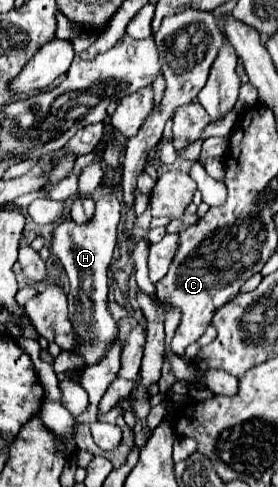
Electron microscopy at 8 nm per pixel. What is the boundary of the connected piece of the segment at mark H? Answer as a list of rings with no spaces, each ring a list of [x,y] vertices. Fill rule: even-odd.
[[[104,193],[98,197],[94,215],[88,219],[88,223],[78,225],[72,219],[64,219],[52,231],[50,249],[60,259],[70,279],[68,311],[74,329],[78,329],[78,335],[84,337],[76,353],[86,359],[86,367],[98,363],[106,355],[112,339],[118,335],[118,323],[114,323],[112,315],[108,313],[106,299],[108,299],[108,265],[112,261],[112,253],[116,247],[116,227],[120,223],[120,217],[122,217],[122,203],[118,201],[116,195]]]

